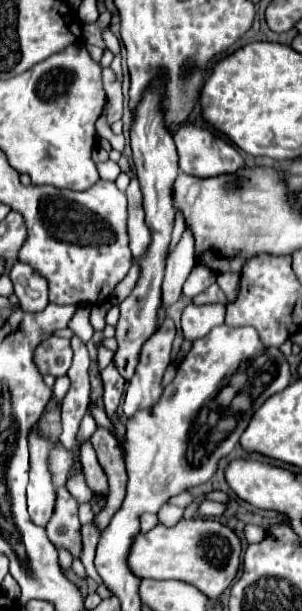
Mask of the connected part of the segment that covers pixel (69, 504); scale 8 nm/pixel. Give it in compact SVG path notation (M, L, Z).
M66 487L56 489L56 507L54 515L46 525L48 539L54 543L56 549L70 551L72 559L80 559L82 553L82 535L80 535L80 521L78 521L78 503L66 491Z

